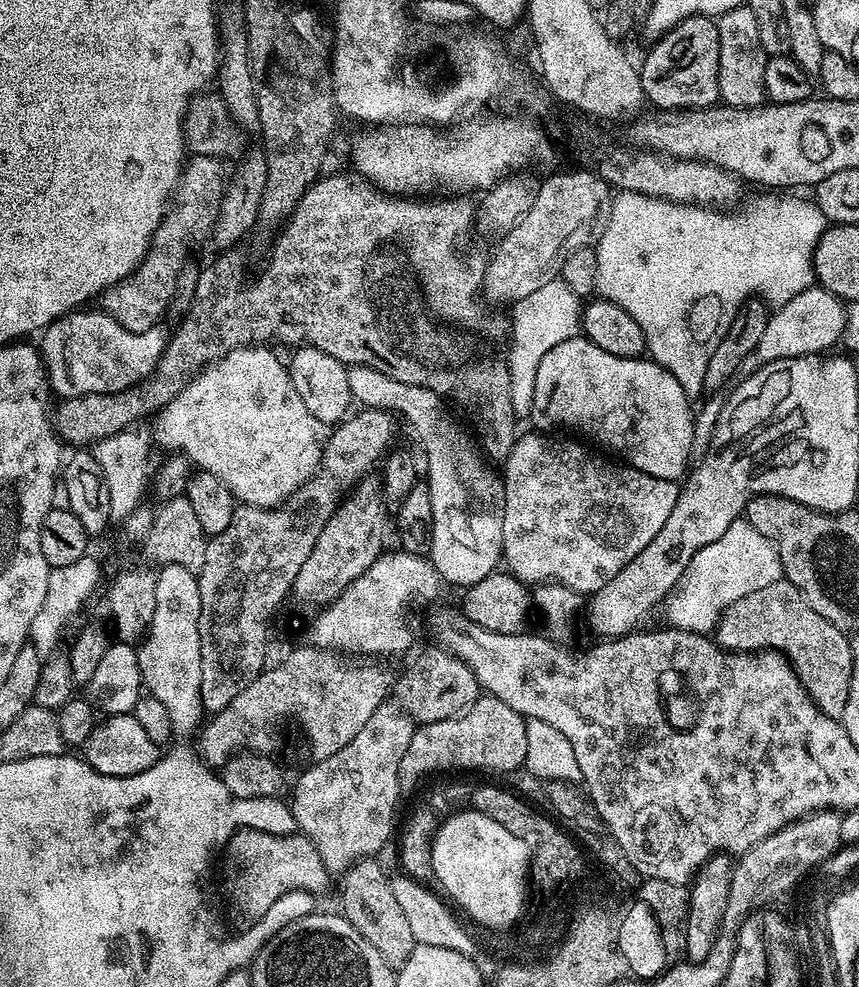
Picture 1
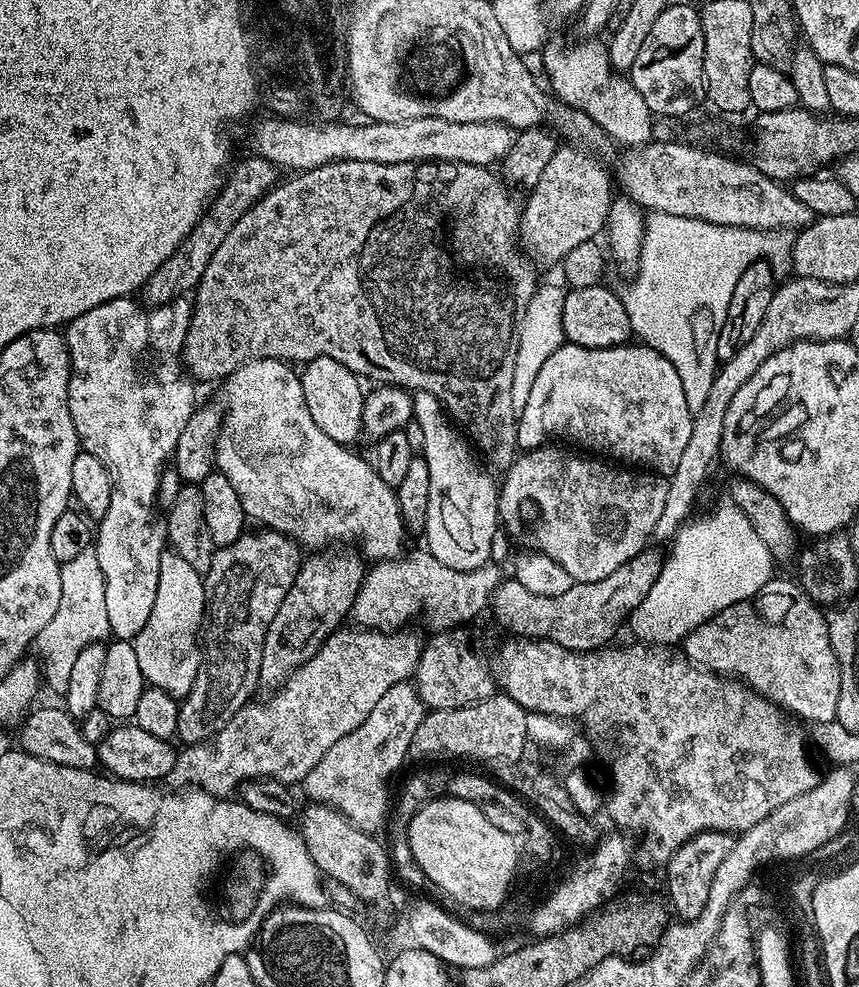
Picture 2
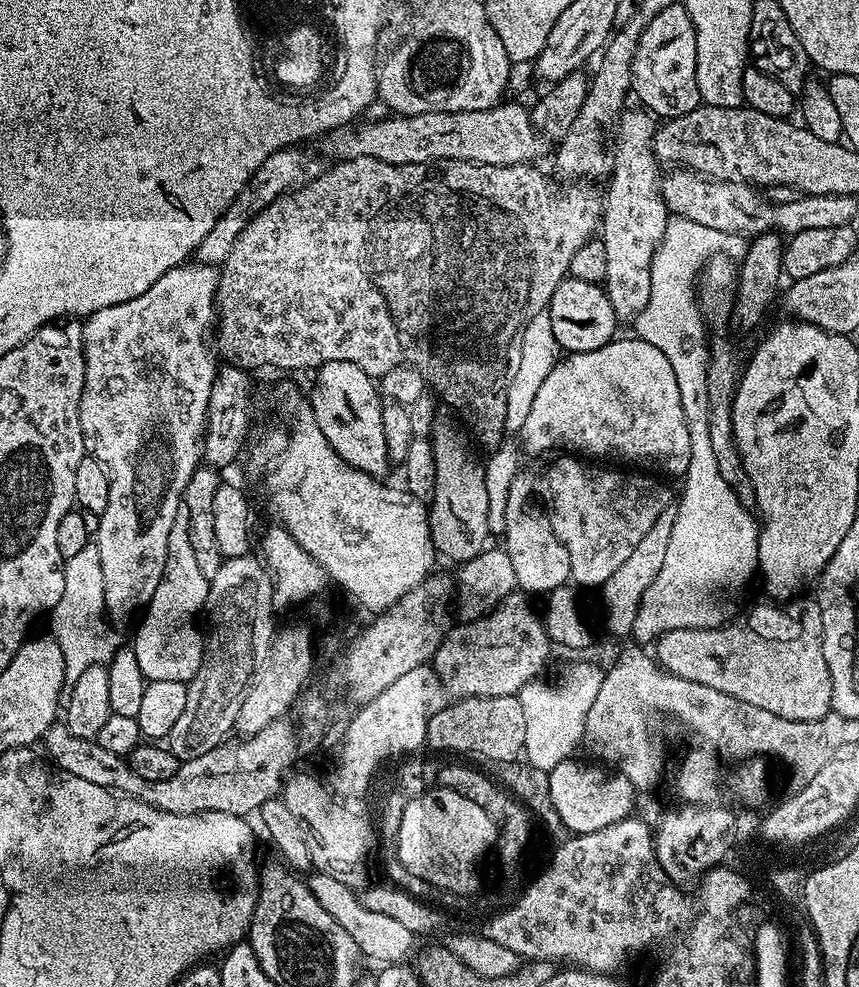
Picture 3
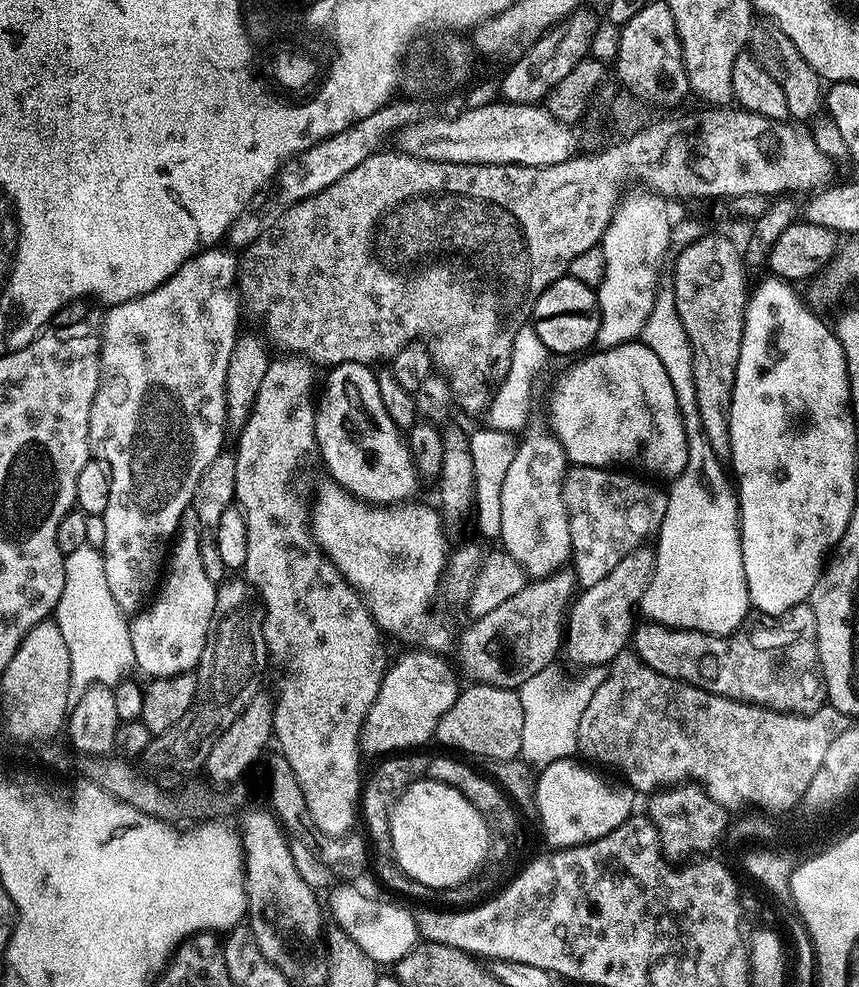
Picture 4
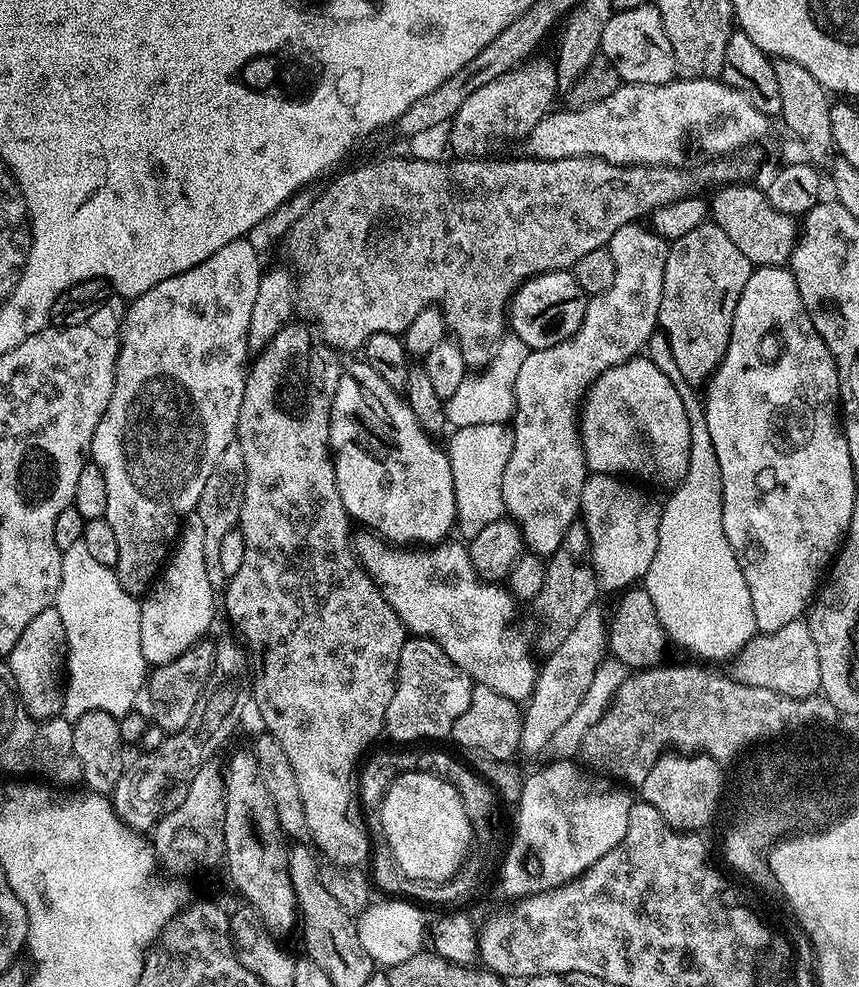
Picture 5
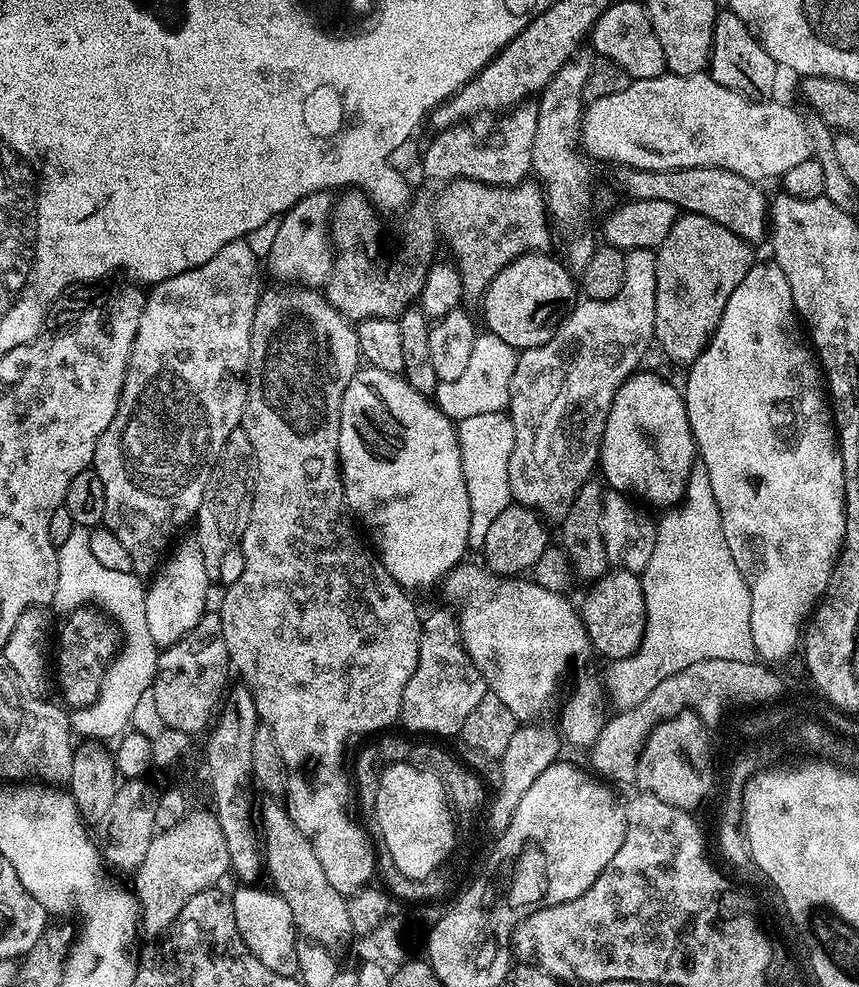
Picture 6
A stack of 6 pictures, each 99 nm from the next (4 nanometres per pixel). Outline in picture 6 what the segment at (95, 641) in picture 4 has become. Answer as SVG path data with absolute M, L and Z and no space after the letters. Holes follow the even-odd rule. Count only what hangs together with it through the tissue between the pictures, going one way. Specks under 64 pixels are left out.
M78 526L70 530L70 538L66 538L66 542L59 544L58 586L54 590L51 607L57 613L67 614L75 608L99 606L112 617L122 637L122 647L102 678L98 698L90 706L75 709L70 716L72 731L77 737L84 736L80 738L94 742L112 742L129 731L137 701L156 677L160 652L154 638L150 638L150 626L146 622L145 581L133 571L123 573L102 566L90 550L90 536L89 529Z

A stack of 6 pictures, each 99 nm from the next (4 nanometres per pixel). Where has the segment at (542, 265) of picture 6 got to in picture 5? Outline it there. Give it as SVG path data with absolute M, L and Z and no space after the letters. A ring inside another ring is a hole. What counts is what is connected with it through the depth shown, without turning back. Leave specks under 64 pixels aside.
M571 271L543 272L532 276L520 285L508 305L508 324L511 335L522 338L526 346L545 348L570 338L582 326L590 297L572 276Z

